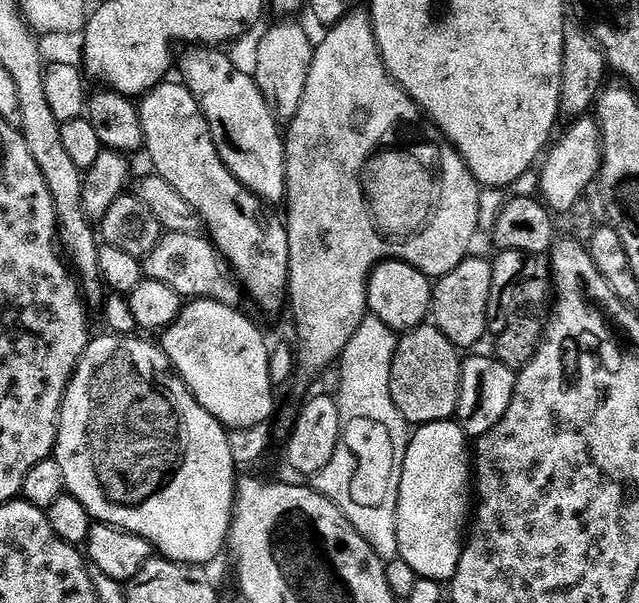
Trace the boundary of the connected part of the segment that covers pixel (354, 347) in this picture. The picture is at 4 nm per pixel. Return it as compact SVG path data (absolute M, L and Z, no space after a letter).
M365 316L364 322L360 324L358 331L354 331L340 356L338 391L344 394L344 413L348 413L348 421L356 421L356 417L364 421L364 417L368 417L368 421L384 421L384 425L392 425L392 453L396 453L396 445L400 445L400 457L405 460L410 426L390 395L390 367L394 363L397 340L396 330L386 327L382 319Z

